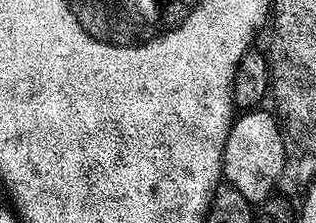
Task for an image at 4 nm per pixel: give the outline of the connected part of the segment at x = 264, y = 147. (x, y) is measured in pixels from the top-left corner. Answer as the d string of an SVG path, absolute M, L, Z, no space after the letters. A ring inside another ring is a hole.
M255 108L239 113L230 123L228 140L222 153L222 176L225 185L236 188L244 200L261 204L275 193L286 163L282 128L269 109Z

